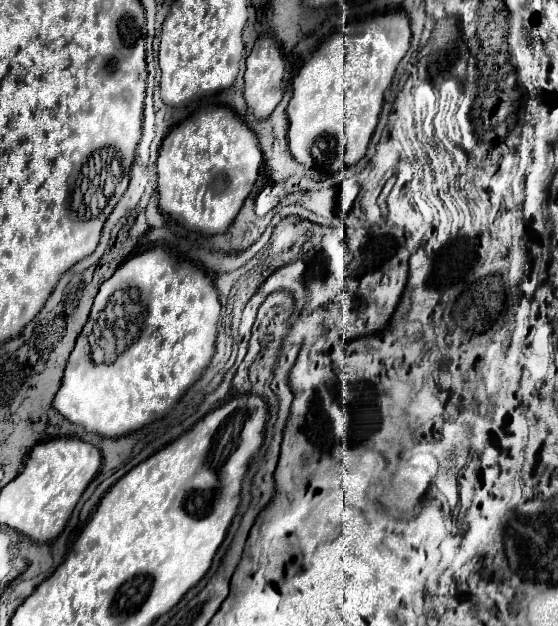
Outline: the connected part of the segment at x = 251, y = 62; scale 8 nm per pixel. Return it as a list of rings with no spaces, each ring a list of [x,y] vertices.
[[[262,36],[246,58],[244,100],[250,112],[262,120],[272,114],[282,100],[284,58],[276,40]]]

